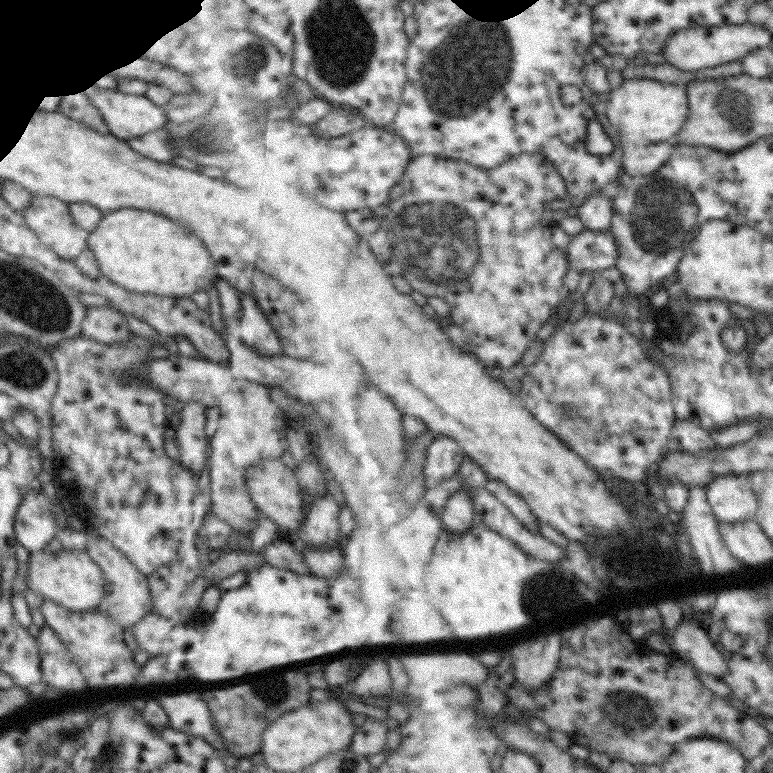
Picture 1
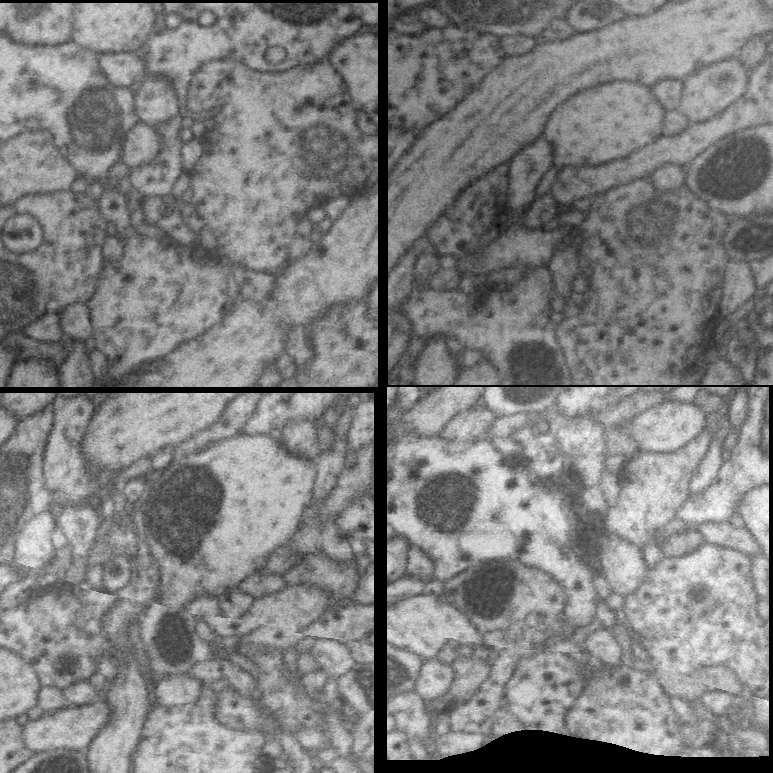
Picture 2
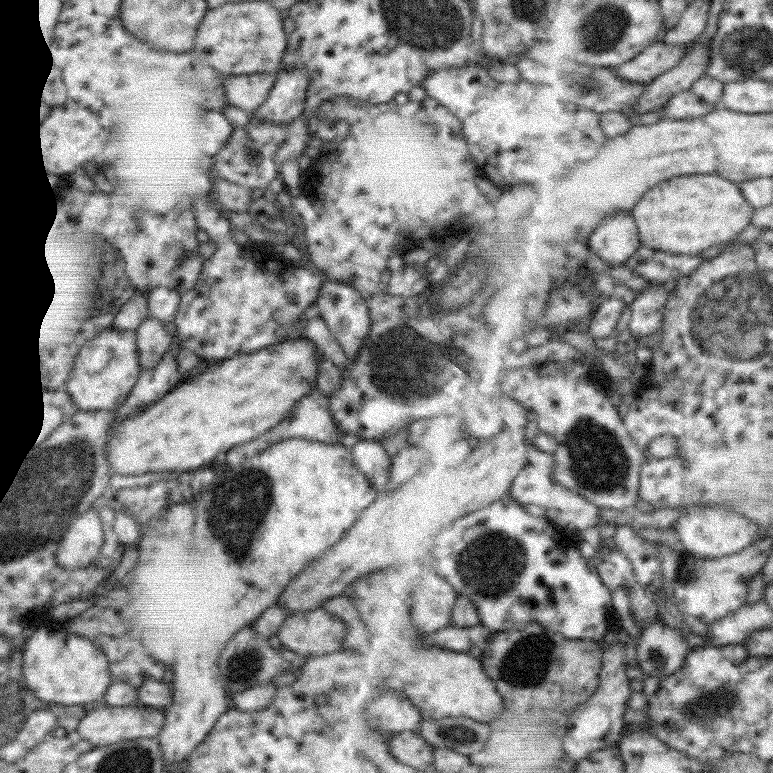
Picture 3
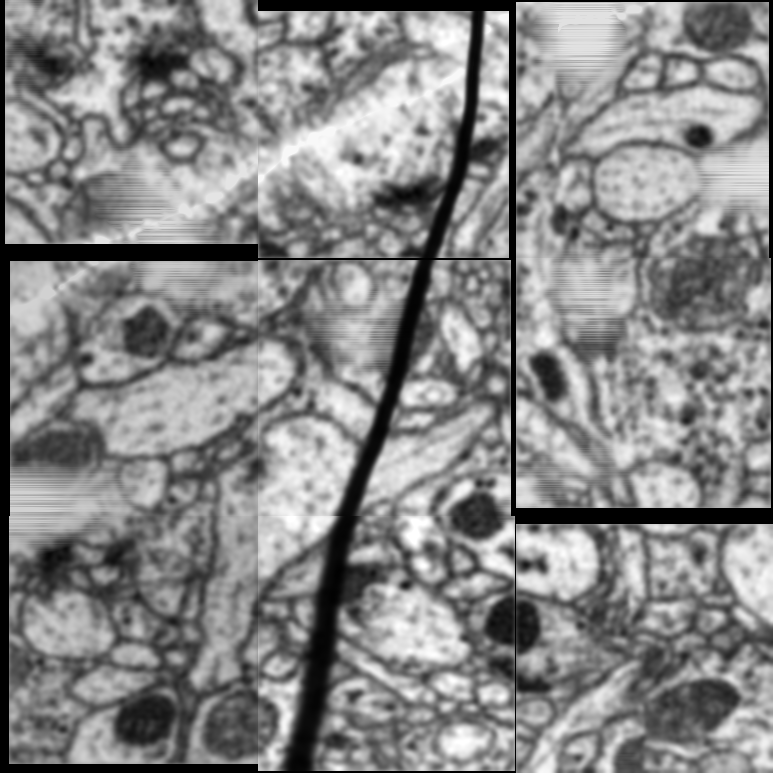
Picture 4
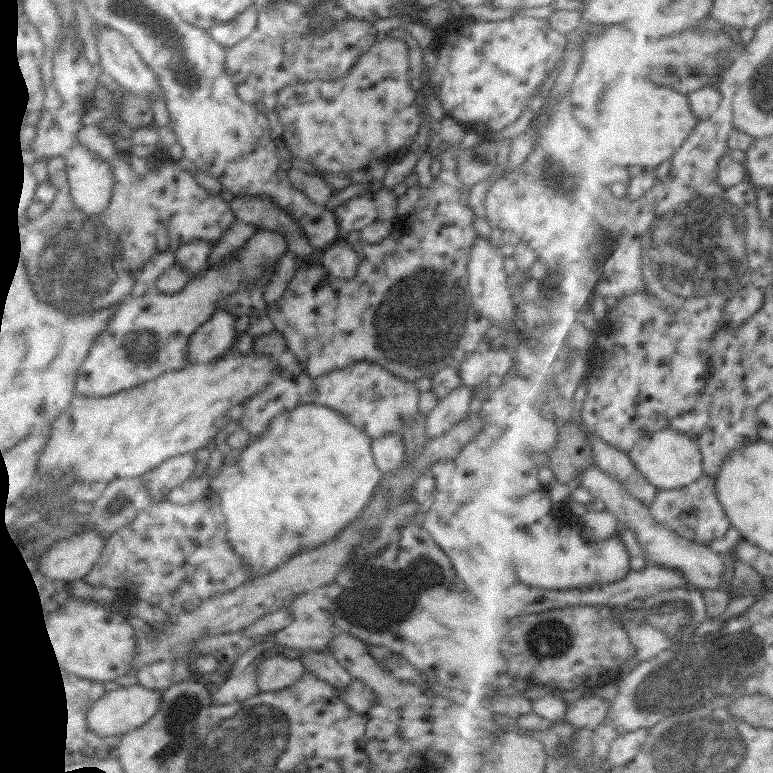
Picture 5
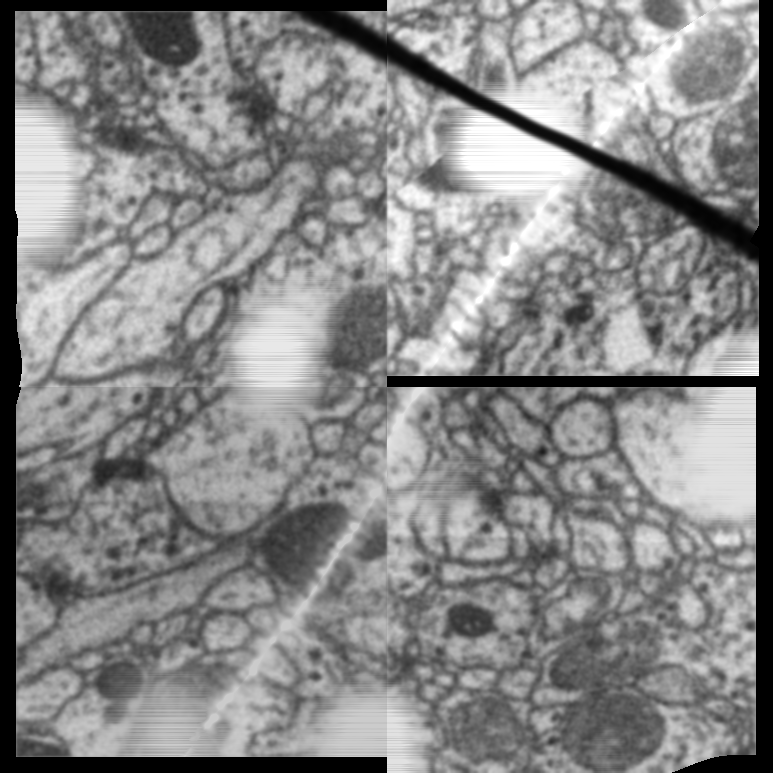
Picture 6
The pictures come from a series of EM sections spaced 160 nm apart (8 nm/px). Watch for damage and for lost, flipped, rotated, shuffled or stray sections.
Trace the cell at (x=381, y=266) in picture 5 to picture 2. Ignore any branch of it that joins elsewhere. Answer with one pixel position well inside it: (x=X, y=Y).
(x=350, y=353)

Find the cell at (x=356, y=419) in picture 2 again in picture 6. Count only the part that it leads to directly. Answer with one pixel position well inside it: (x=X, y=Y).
(x=418, y=351)

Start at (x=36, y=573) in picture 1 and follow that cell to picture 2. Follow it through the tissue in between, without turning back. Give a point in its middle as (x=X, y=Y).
(x=668, y=426)

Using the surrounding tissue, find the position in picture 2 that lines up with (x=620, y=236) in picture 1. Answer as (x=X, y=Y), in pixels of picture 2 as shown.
(x=138, y=139)

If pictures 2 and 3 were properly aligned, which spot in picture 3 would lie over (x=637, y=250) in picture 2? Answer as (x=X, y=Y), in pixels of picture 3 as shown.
(x=723, y=341)

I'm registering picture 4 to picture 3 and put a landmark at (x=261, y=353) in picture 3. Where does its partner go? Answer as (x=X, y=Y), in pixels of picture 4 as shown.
(x=273, y=326)

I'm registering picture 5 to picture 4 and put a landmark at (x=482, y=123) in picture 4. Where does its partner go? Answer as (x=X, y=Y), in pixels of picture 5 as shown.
(x=501, y=87)

